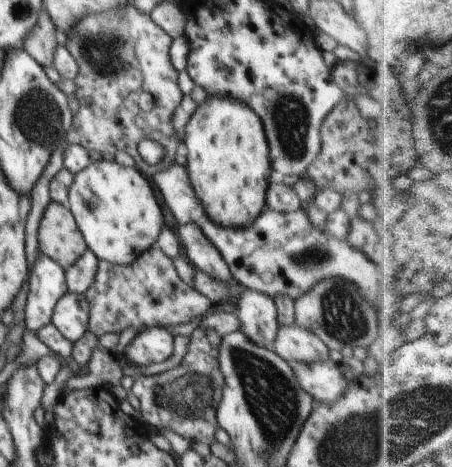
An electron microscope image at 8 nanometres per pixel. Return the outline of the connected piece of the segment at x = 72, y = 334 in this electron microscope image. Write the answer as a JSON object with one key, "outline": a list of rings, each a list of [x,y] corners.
{"outline":[[[67,292],[55,304],[50,324],[53,324],[69,342],[80,340],[88,332],[89,326],[89,302],[85,293]]]}

